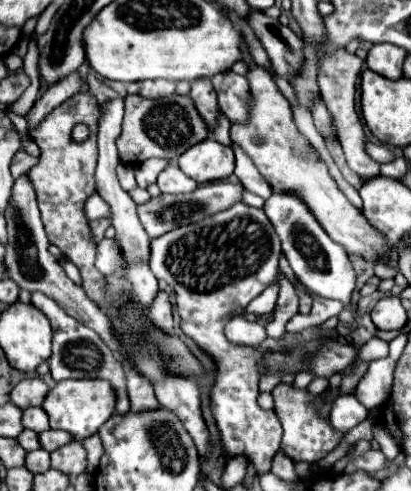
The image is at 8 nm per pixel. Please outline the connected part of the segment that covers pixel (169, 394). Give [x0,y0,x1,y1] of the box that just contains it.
[154,377,208,455]

